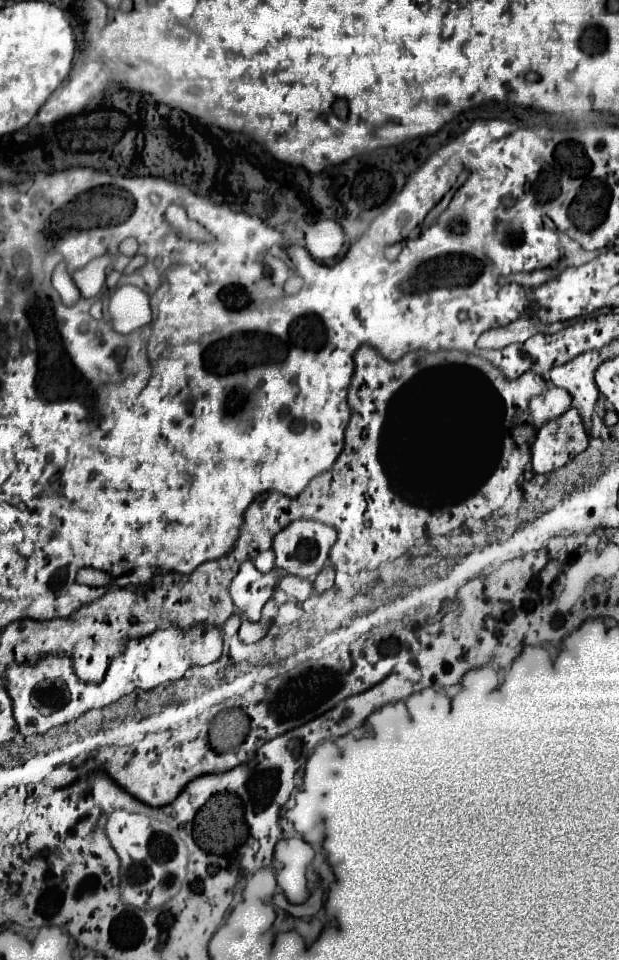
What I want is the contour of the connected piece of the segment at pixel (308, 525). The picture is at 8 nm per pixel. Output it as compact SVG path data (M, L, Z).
M295 520L287 528L283 528L273 540L275 566L285 572L293 572L293 576L299 578L317 576L327 564L329 550L335 544L335 540L337 540L337 532L331 526L321 524L317 520Z

